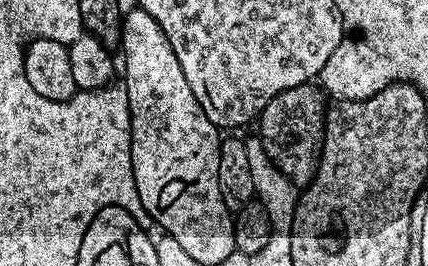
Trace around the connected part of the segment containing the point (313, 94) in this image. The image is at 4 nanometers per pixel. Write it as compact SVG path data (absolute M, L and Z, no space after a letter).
M312 83L300 84L276 95L257 120L257 134L274 166L296 187L306 187L316 172L319 151L325 134L327 103L324 93Z

